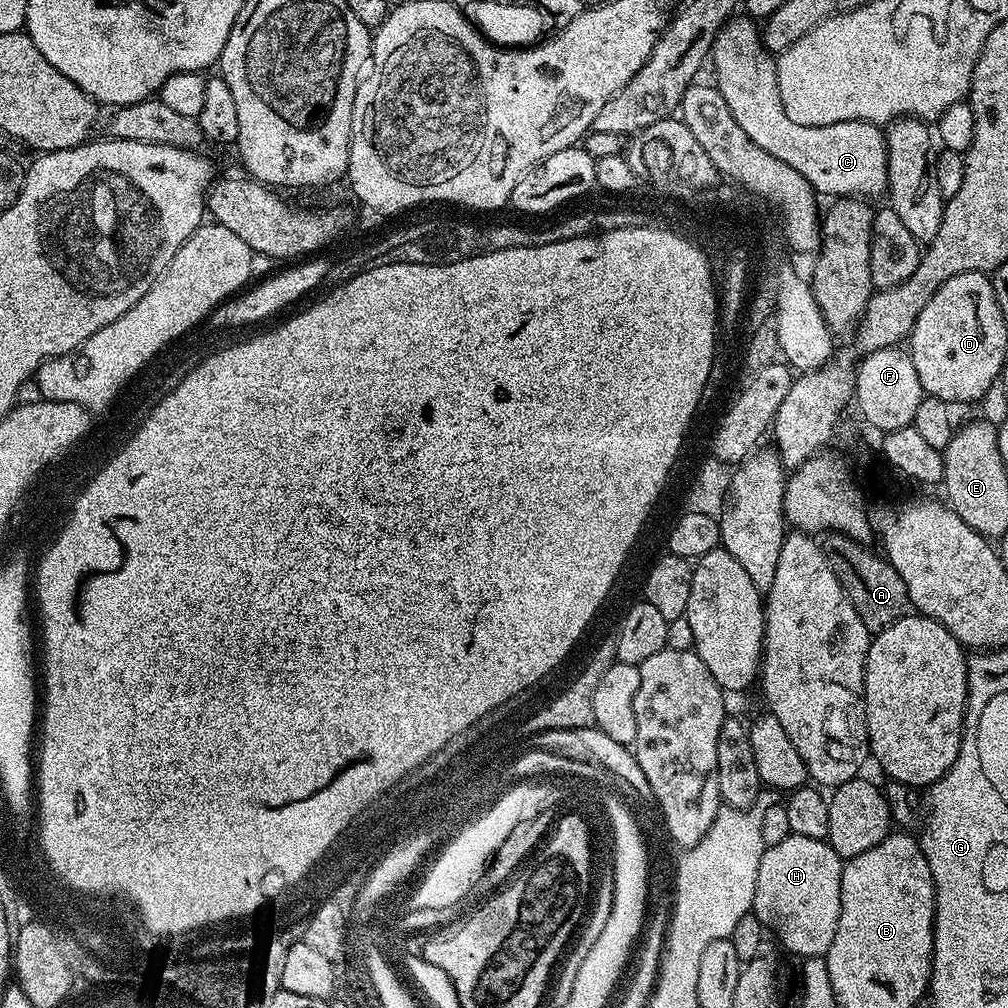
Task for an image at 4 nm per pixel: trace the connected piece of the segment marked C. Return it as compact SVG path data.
M748 16L738 17L731 17L717 32L710 60L716 72L714 84L744 133L786 166L794 166L821 197L883 197L888 190L884 132L865 120L834 122L829 128L807 128L790 122L778 90L776 60L764 47L757 23Z

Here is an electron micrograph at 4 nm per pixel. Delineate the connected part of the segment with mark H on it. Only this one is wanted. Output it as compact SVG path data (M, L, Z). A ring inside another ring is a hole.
M802 835L788 836L777 846L765 849L758 868L752 909L756 917L767 931L776 934L781 944L790 952L807 957L825 957L834 933L837 930L838 918L841 914L841 870L844 861L840 855L829 846L828 842L820 839L806 838Z

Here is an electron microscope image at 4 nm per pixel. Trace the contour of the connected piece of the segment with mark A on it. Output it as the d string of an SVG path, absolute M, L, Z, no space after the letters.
M843 532L825 535L822 547L842 590L848 595L848 601L854 606L858 618L868 627L869 633L881 632L909 611L906 582L894 570L894 566L879 551L871 552L859 540L851 540Z

